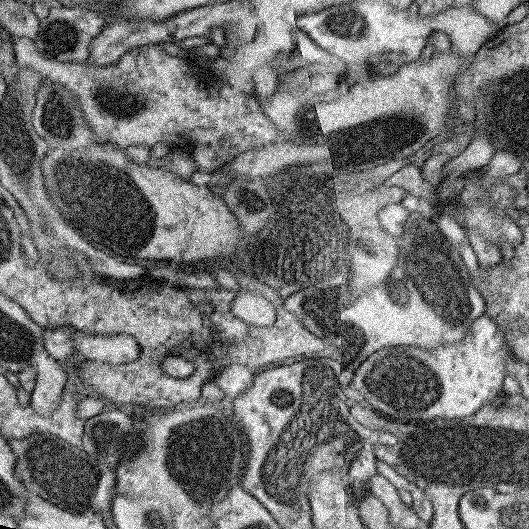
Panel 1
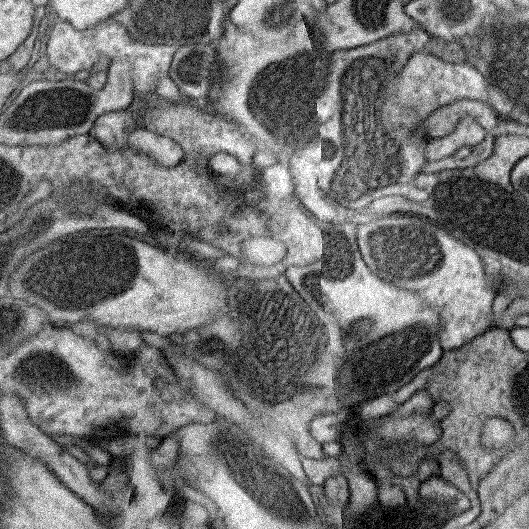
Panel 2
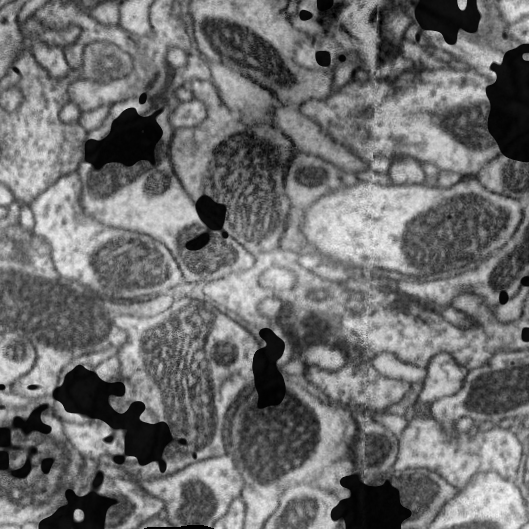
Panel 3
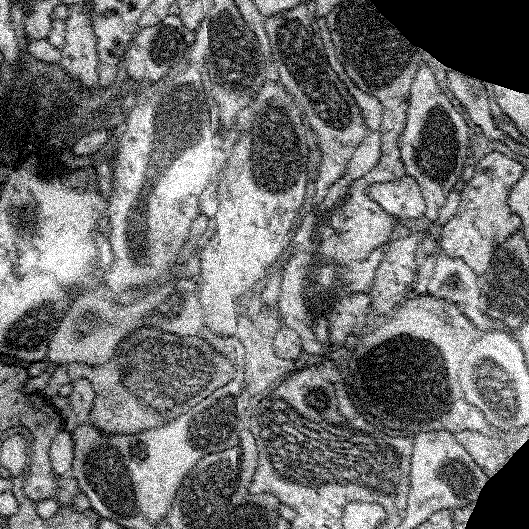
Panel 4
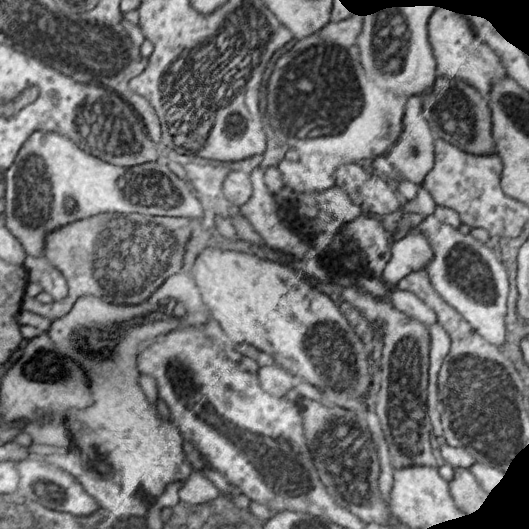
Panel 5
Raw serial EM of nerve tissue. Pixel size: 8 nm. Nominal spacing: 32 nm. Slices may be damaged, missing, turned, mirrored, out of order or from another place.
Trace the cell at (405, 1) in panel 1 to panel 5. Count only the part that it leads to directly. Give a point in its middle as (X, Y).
(2, 477)

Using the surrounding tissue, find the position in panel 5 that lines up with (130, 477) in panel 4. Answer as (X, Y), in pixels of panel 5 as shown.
(51, 190)

